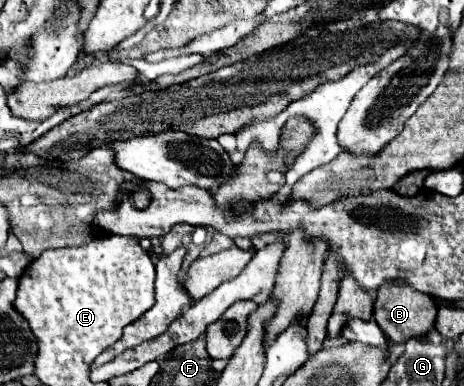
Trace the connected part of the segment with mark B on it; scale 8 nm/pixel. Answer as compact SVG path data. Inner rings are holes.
M386 283L378 289L378 299L374 303L374 319L392 343L406 343L412 337L426 337L436 325L436 313L438 305L434 299L416 289L408 289L406 283Z

